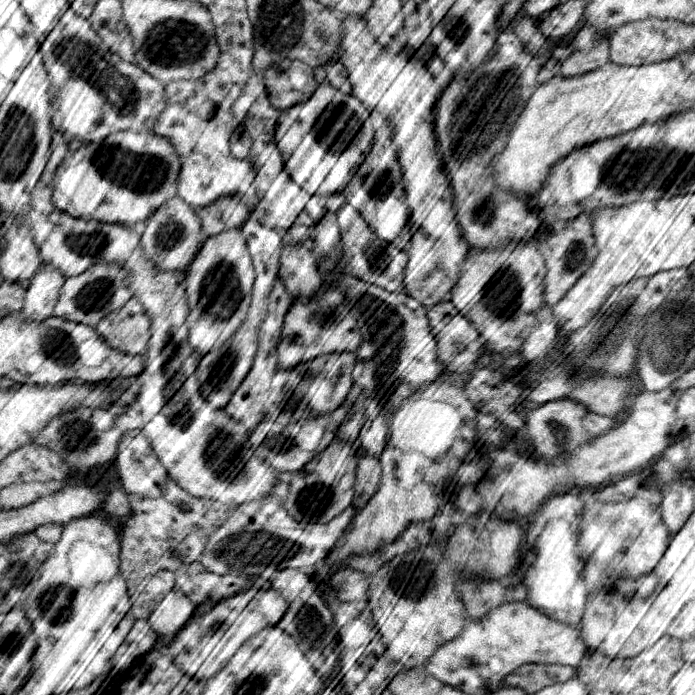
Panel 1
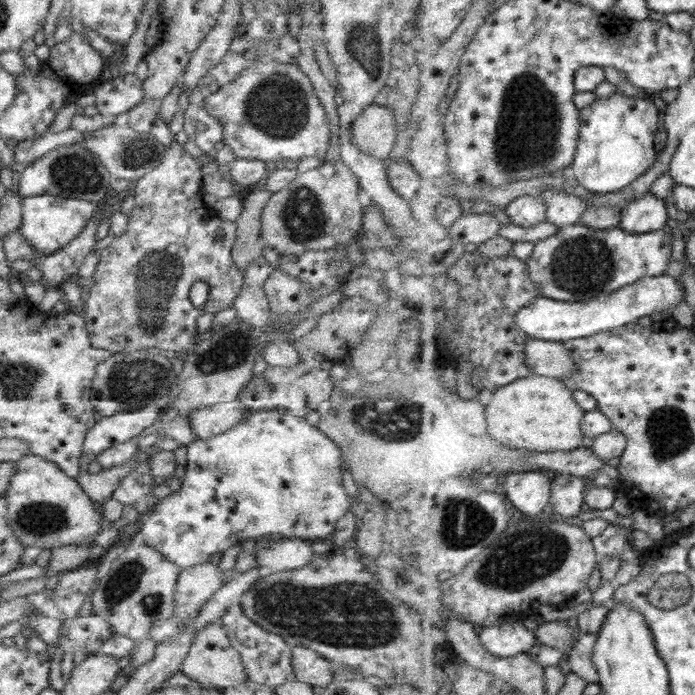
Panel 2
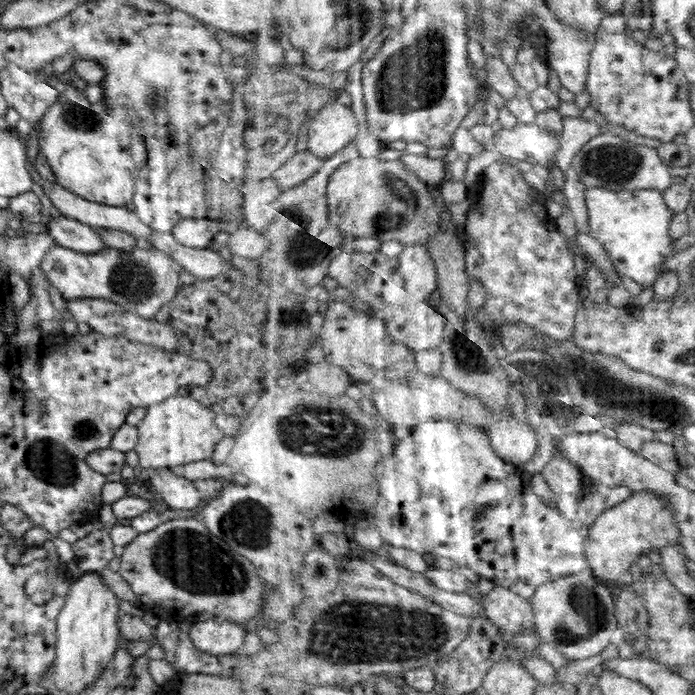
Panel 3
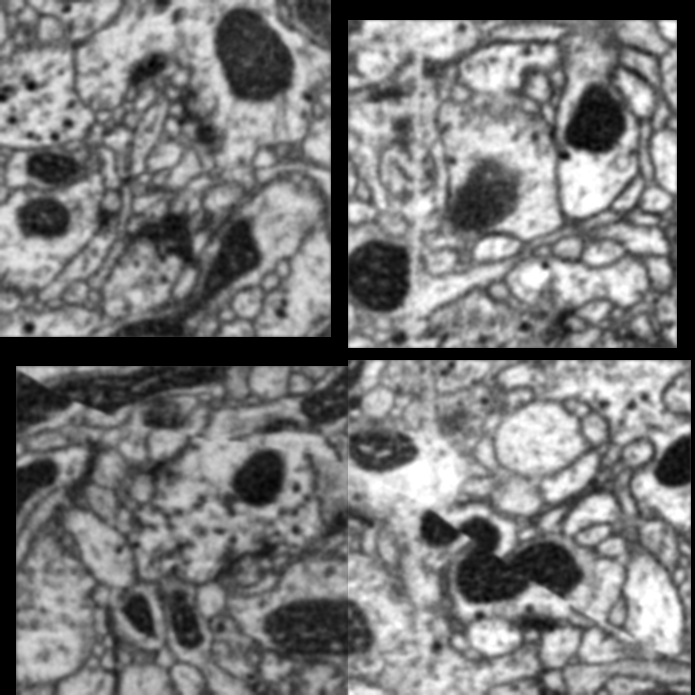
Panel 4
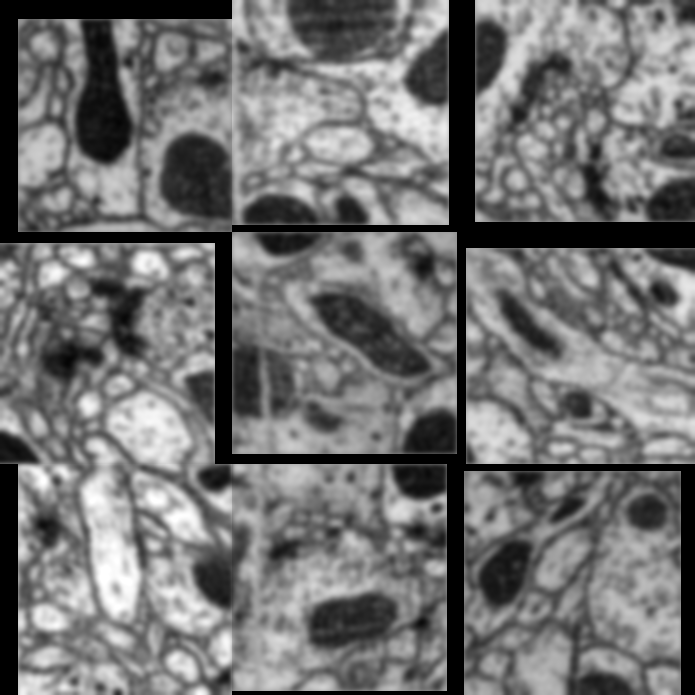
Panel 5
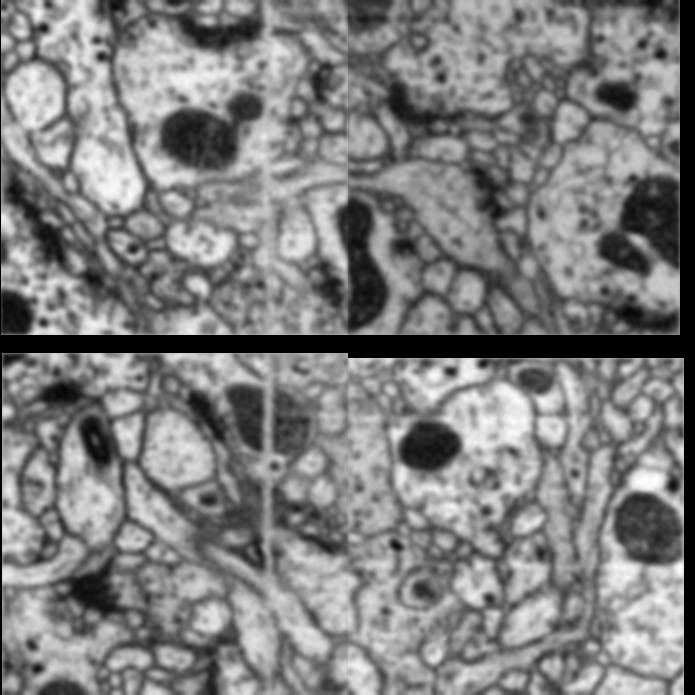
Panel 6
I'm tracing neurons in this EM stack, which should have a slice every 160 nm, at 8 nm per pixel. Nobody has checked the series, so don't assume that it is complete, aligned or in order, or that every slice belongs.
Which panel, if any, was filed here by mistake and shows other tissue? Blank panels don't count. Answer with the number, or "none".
1

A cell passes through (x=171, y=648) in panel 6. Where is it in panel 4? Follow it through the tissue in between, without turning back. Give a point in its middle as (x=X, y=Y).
(x=558, y=644)

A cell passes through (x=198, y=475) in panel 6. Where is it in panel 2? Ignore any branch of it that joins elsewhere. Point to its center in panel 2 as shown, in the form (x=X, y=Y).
(x=537, y=414)

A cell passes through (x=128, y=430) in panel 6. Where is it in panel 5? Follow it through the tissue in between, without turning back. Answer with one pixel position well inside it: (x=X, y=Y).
(x=107, y=459)

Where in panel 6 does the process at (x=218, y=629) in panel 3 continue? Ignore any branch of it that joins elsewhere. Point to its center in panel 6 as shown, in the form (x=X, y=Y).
(x=212, y=616)

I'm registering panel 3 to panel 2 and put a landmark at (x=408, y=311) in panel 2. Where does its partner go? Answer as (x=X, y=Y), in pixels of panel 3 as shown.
(x=291, y=324)

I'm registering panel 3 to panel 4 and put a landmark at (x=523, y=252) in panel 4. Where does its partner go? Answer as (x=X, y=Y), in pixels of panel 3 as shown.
(x=172, y=244)

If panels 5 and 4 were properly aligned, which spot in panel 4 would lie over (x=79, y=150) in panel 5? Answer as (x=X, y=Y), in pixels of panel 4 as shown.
(x=623, y=150)

